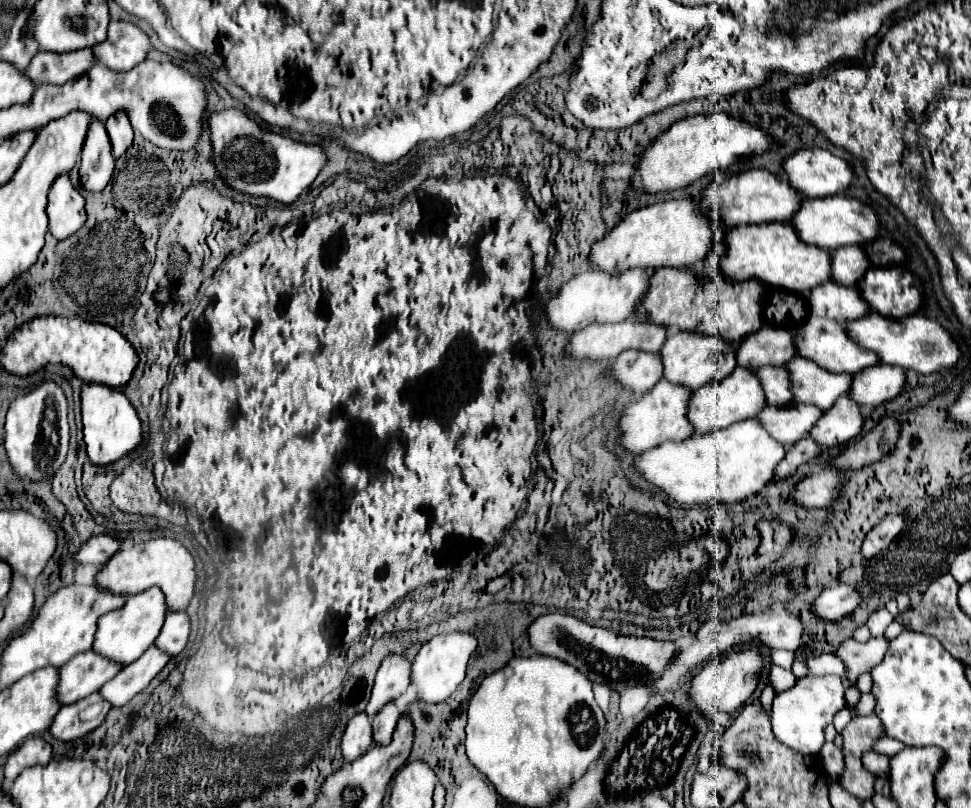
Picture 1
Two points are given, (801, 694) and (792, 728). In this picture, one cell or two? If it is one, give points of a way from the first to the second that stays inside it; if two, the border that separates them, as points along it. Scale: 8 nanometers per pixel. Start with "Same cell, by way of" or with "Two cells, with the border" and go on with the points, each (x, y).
Same cell, by way of (803, 713)

